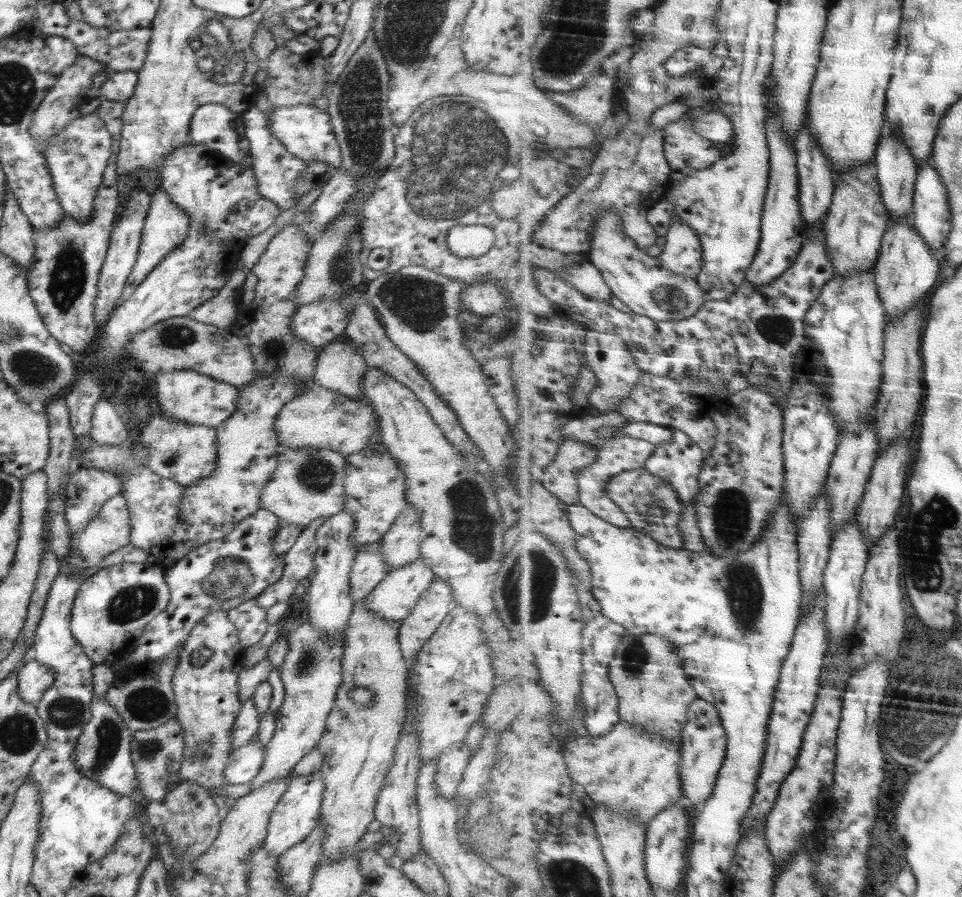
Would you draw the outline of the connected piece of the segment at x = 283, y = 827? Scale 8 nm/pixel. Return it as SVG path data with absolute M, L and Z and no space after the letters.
M320 771L294 777L282 793L276 808L270 813L265 848L269 854L280 856L283 852L302 842L319 824L324 783Z

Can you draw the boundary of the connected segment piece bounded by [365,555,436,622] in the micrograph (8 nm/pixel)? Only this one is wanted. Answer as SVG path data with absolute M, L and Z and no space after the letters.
M420 555L416 560L391 570L367 596L365 605L378 619L402 622L434 578L434 572Z

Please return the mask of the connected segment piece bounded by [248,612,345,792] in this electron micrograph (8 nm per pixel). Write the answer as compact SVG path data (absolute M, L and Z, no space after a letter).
M304 615L297 620L297 624L288 634L288 653L284 658L284 663L280 667L279 673L284 683L286 696L282 706L277 711L275 717L275 732L268 743L265 745L266 758L264 764L258 772L258 776L254 777L249 784L250 792L256 788L264 786L267 782L272 782L277 778L288 776L288 773L296 767L296 764L308 752L315 748L318 740L322 736L325 729L326 719L332 708L334 708L334 700L336 700L336 690L342 686L342 658L345 648L345 631L334 633L334 635L326 635L324 631L314 629L312 623Z

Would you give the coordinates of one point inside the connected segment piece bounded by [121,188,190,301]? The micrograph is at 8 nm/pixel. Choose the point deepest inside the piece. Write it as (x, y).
(166, 226)

